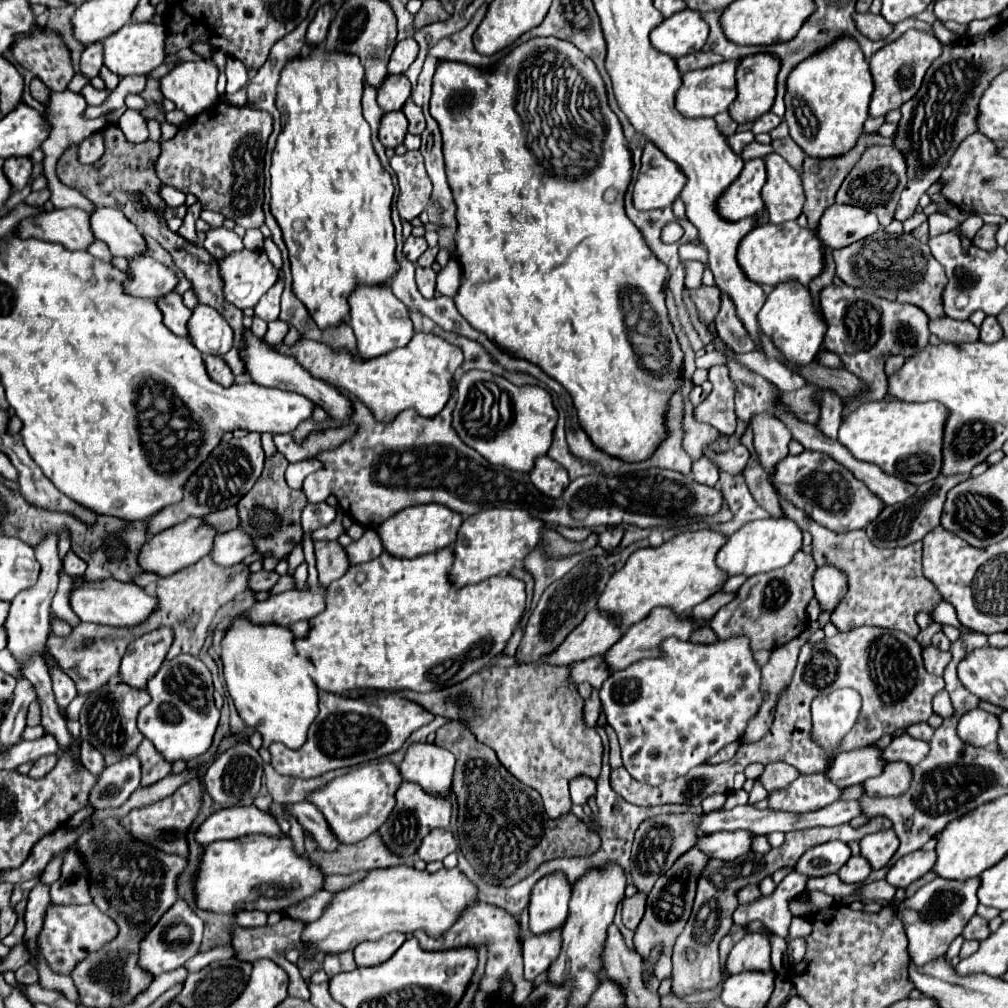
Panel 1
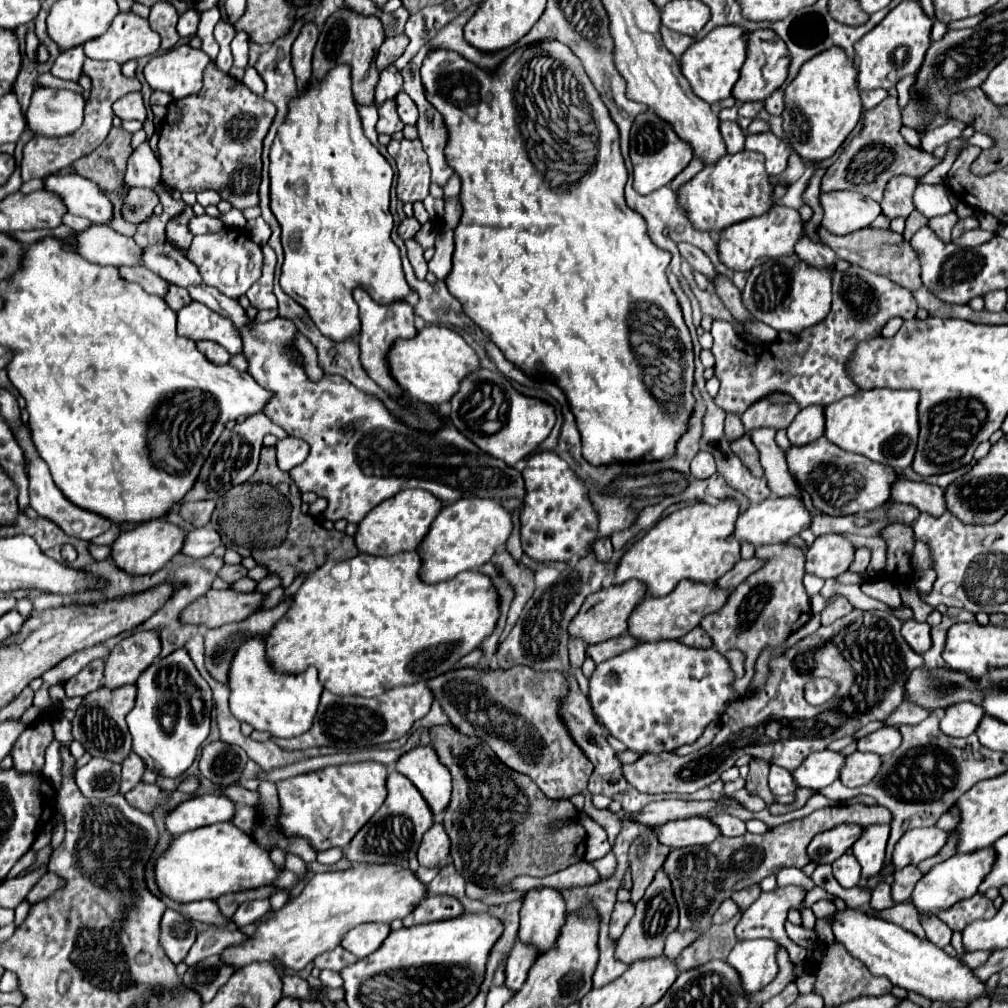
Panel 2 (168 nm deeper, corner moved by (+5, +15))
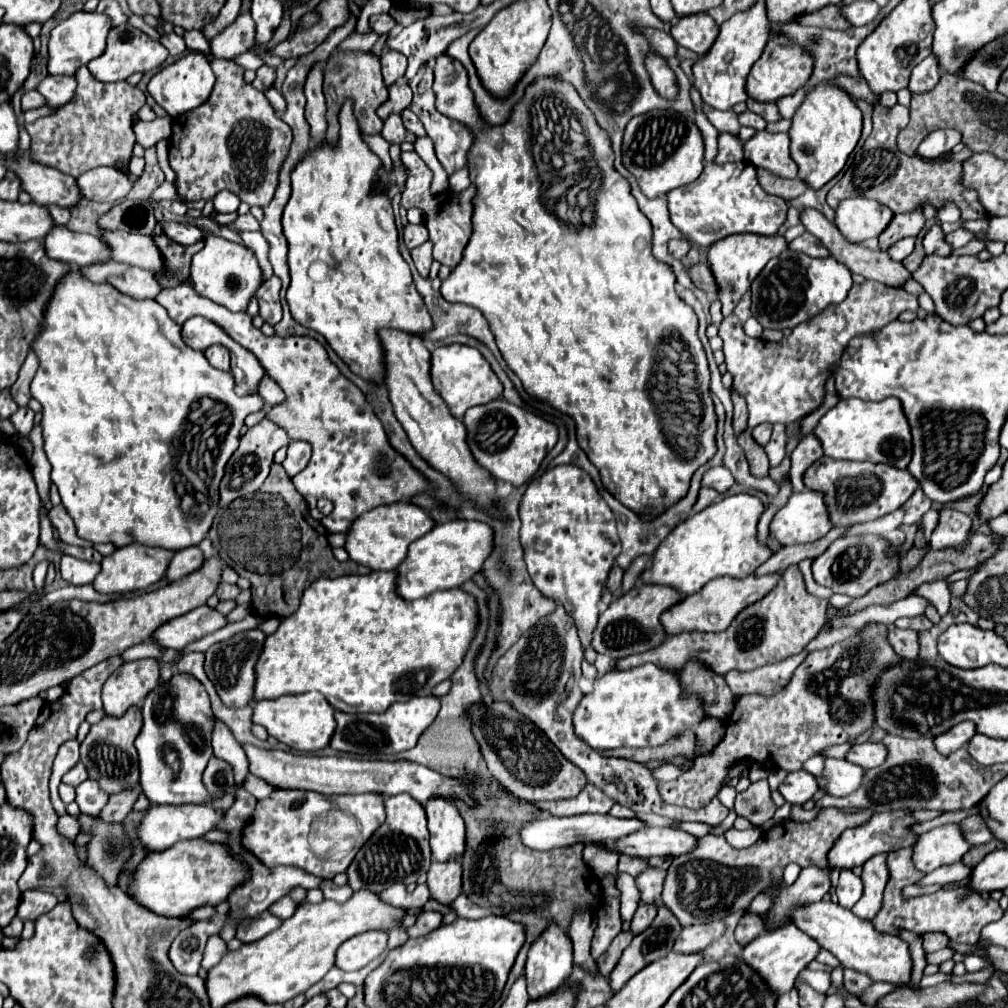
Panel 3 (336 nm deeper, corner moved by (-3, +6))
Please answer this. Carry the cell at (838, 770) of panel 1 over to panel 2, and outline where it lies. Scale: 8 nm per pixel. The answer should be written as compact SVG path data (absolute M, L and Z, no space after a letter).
M818 751L808 755L808 759L792 771L796 785L810 787L810 789L822 789L824 785L830 785L832 781L840 779L840 769L844 767L846 755L840 751Z

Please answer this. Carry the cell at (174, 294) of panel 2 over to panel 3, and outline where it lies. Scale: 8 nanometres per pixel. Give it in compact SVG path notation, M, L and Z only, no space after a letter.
M190 284L160 290L154 300L162 304L170 318L178 324L192 316L202 316L210 322L216 322L216 326L220 326L232 340L250 350L258 362L262 362L266 374L278 382L286 394L286 402L274 406L268 412L268 418L284 428L292 440L304 440L312 446L308 466L298 472L292 482L304 498L314 496L334 502L332 514L322 518L322 524L328 532L348 532L354 518L360 514L380 504L408 500L430 486L424 476L420 476L420 472L416 472L412 464L388 444L382 422L376 418L364 394L356 384L340 374L336 364L330 362L326 350L314 338L268 338L252 326L252 318L246 312L234 314L224 310L224 306L216 306L216 302L208 302L208 298L198 296Z

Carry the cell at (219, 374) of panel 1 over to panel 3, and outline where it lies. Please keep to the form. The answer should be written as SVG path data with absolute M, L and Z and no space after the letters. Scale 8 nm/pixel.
M214 344L214 346L210 346L210 348L204 350L204 356L208 358L208 362L210 362L214 368L230 372L230 352L228 352L226 346Z

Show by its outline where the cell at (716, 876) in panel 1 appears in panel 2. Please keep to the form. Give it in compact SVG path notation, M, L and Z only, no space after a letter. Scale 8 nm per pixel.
M834 805L826 809L818 809L802 819L794 819L790 823L782 823L774 829L770 829L766 835L752 835L746 833L742 837L718 837L714 843L704 847L684 847L674 849L664 869L672 881L674 897L680 907L680 925L678 931L698 931L704 935L712 927L712 913L718 909L718 905L728 899L734 891L744 889L752 883L760 883L764 877L776 873L776 867L798 867L802 869L808 863L806 847L812 841L812 837L820 831L832 829L842 823L854 823L854 825L874 825L874 823L890 823L892 815L888 809L880 805Z

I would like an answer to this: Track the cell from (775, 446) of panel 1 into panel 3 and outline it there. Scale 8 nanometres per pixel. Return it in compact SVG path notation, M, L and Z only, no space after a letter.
M774 424L774 432L770 442L764 446L768 458L770 458L770 466L778 466L784 456L786 456L786 434L784 434L786 426L784 424Z

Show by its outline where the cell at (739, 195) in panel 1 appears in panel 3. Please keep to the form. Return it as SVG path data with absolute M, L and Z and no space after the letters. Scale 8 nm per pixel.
M750 162L734 164L706 164L704 174L680 190L668 192L668 210L672 224L686 236L690 244L702 248L712 246L720 238L738 232L752 232L760 236L774 236L786 220L788 204L778 196L770 196L756 180L756 170Z

